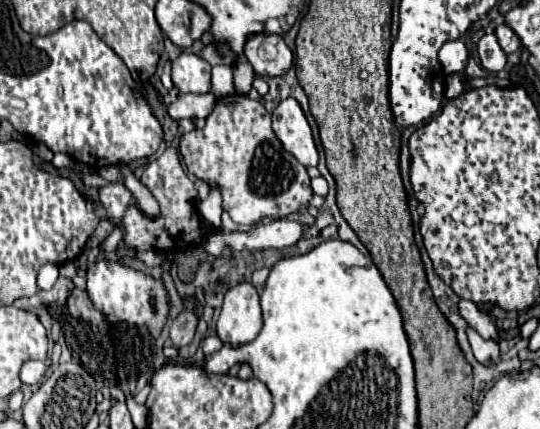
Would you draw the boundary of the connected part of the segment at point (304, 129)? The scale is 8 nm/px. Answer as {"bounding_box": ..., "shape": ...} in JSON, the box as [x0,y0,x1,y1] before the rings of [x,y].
{"bounding_box":[273,97,319,167],"shape":[[[287,97],[277,105],[277,109],[273,111],[273,131],[283,143],[283,147],[293,153],[299,163],[303,163],[305,167],[317,167],[319,151],[315,147],[311,127],[297,99]]]}

